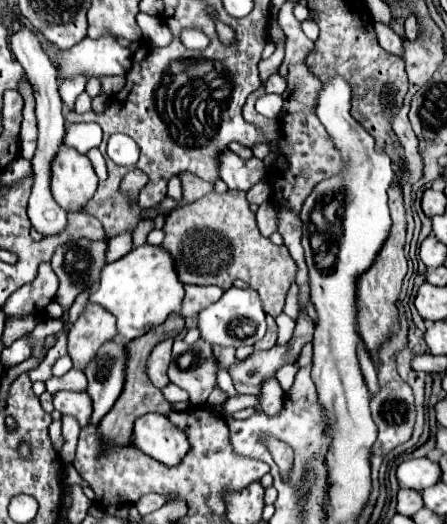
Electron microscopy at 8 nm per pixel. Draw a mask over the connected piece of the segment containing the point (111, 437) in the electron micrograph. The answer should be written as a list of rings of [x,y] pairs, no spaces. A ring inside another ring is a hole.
[[[170,316],[162,326],[156,326],[154,330],[146,332],[142,338],[134,338],[134,342],[128,342],[128,366],[126,366],[126,384],[124,390],[120,394],[120,398],[116,400],[116,404],[112,406],[112,410],[102,418],[102,422],[98,424],[98,430],[102,434],[102,438],[108,442],[108,446],[122,446],[130,440],[132,436],[132,424],[136,418],[140,418],[142,414],[148,412],[160,412],[160,414],[170,414],[174,408],[172,404],[162,396],[162,392],[150,382],[148,374],[146,374],[146,360],[152,352],[152,348],[156,344],[160,344],[166,338],[176,338],[180,332],[184,330],[184,320],[178,316]]]

